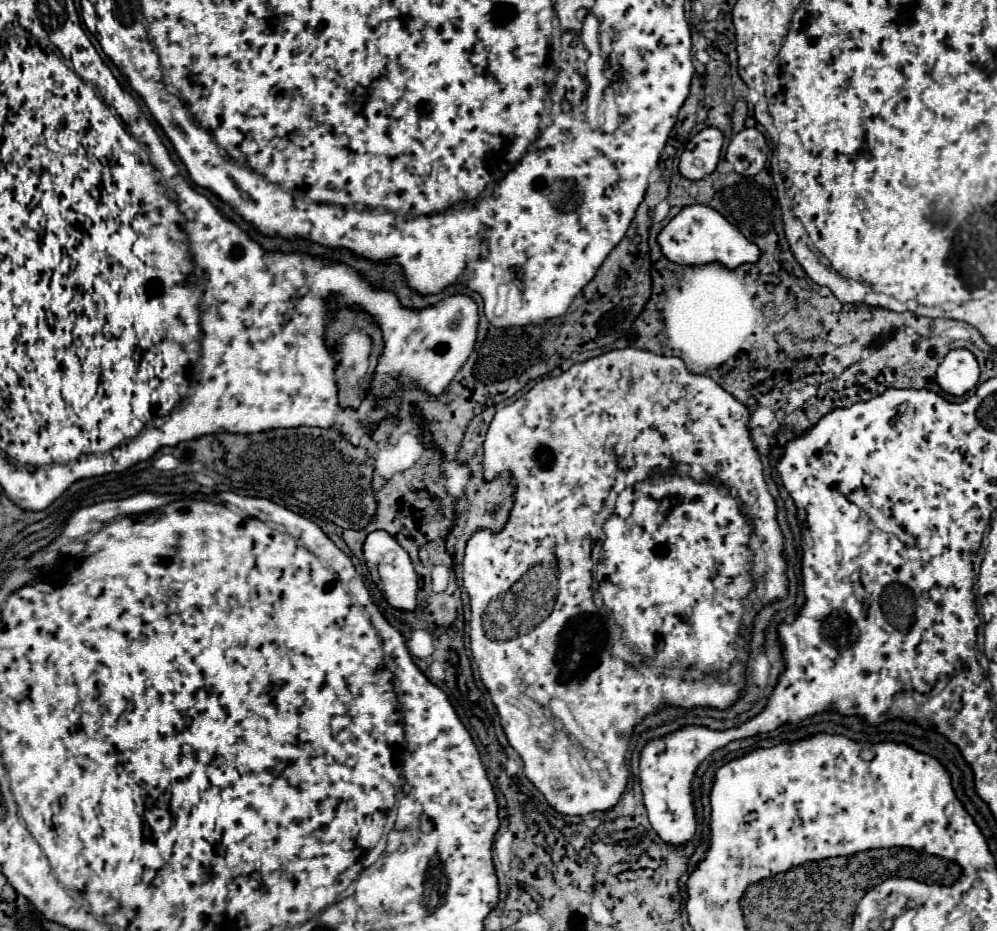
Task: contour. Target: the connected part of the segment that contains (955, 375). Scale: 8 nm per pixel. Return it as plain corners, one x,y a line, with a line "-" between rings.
968,349
950,351
936,371
936,383
944,393
960,397
976,387
980,367

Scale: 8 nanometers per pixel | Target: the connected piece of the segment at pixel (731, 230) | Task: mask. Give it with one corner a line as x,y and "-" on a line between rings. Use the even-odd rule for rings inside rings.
688,205
668,225
658,233
658,245
664,257
678,265
706,265
722,263
728,269
734,269
742,263
758,261
758,247
750,243
736,227
732,227
718,211
706,205

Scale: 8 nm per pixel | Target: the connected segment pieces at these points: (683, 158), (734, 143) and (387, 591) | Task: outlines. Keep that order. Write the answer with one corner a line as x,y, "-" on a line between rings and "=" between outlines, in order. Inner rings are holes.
706,127
696,137
692,137
680,155
678,169
682,177
698,181
704,175
710,175
718,165
722,141
724,141
722,133
714,127
=
742,129
730,139
724,157
738,175
756,175
764,169
768,159
766,139
758,129
=
374,531
366,537
364,541
364,557
366,557
366,565
370,569
370,575
376,583
376,587
382,591
382,595
386,597
386,601
390,603
390,607
398,609
398,611
416,611
416,593
418,593
418,575
412,567
412,561
408,557
408,553
400,547
400,543
390,537
386,531

